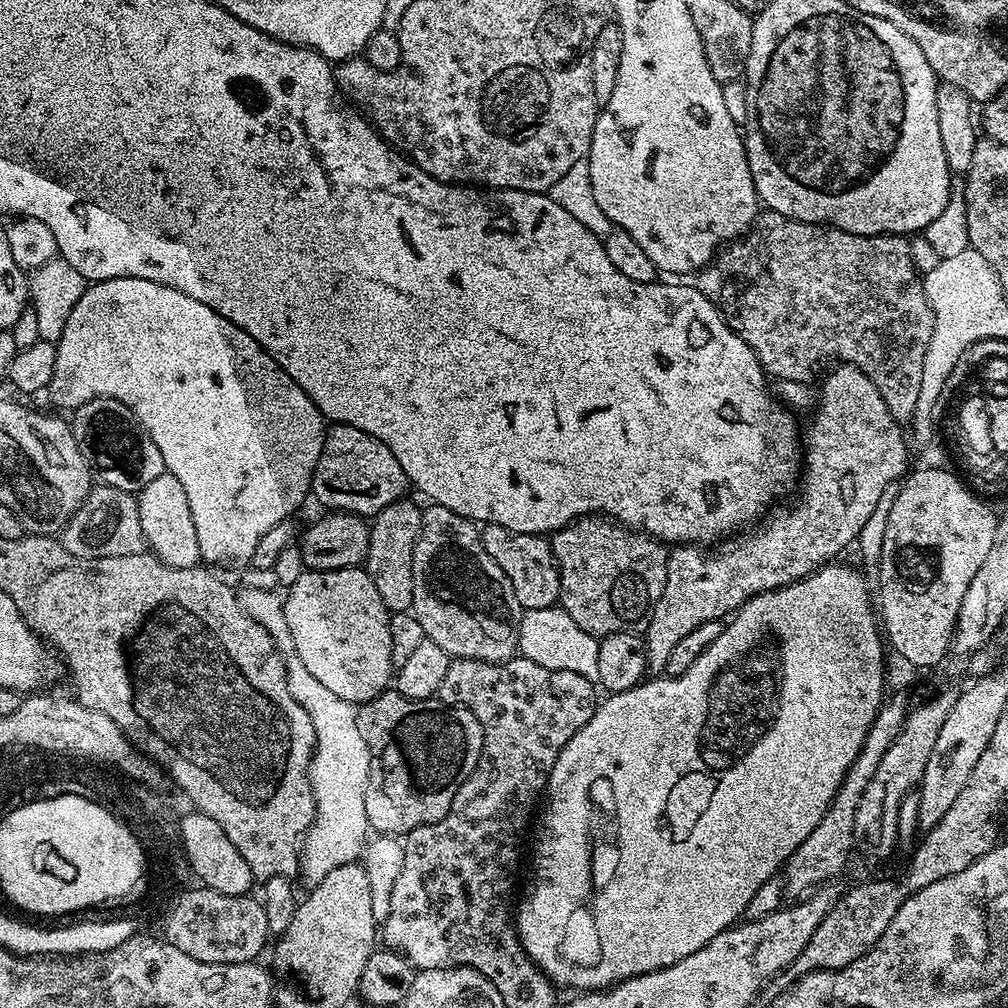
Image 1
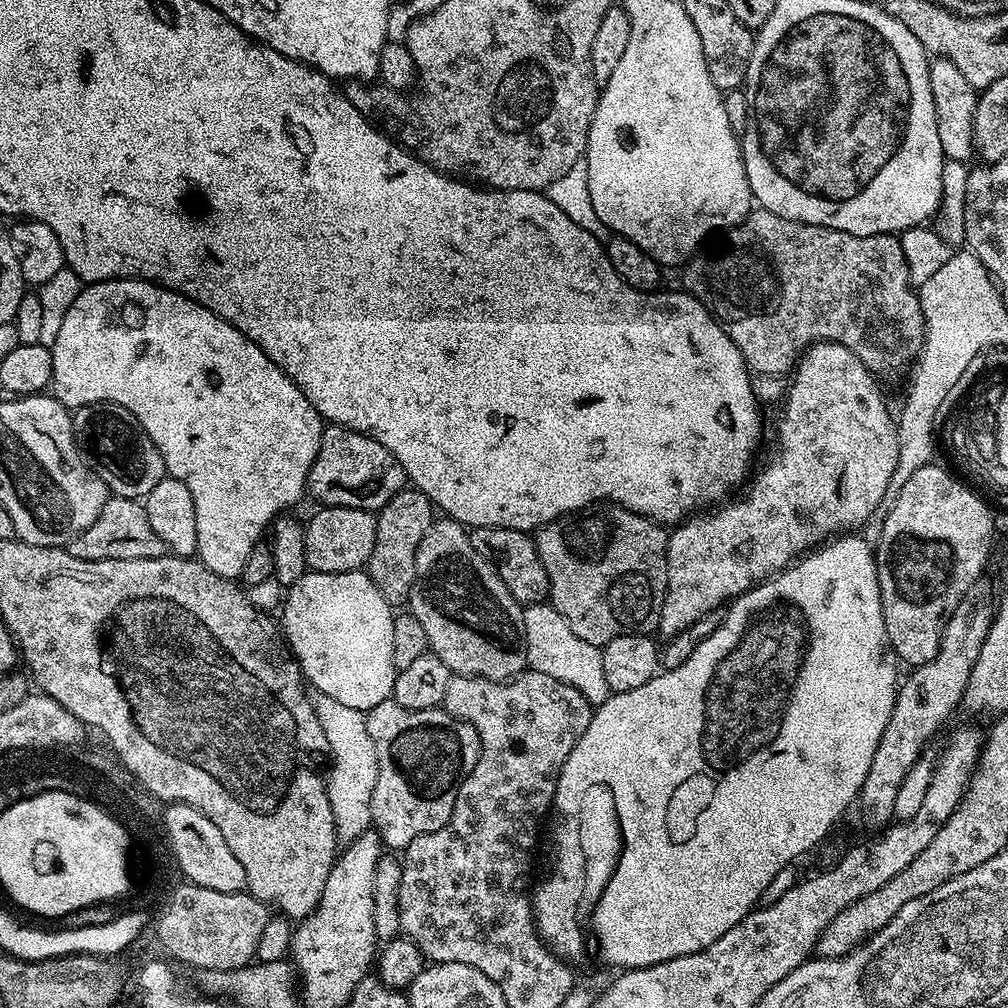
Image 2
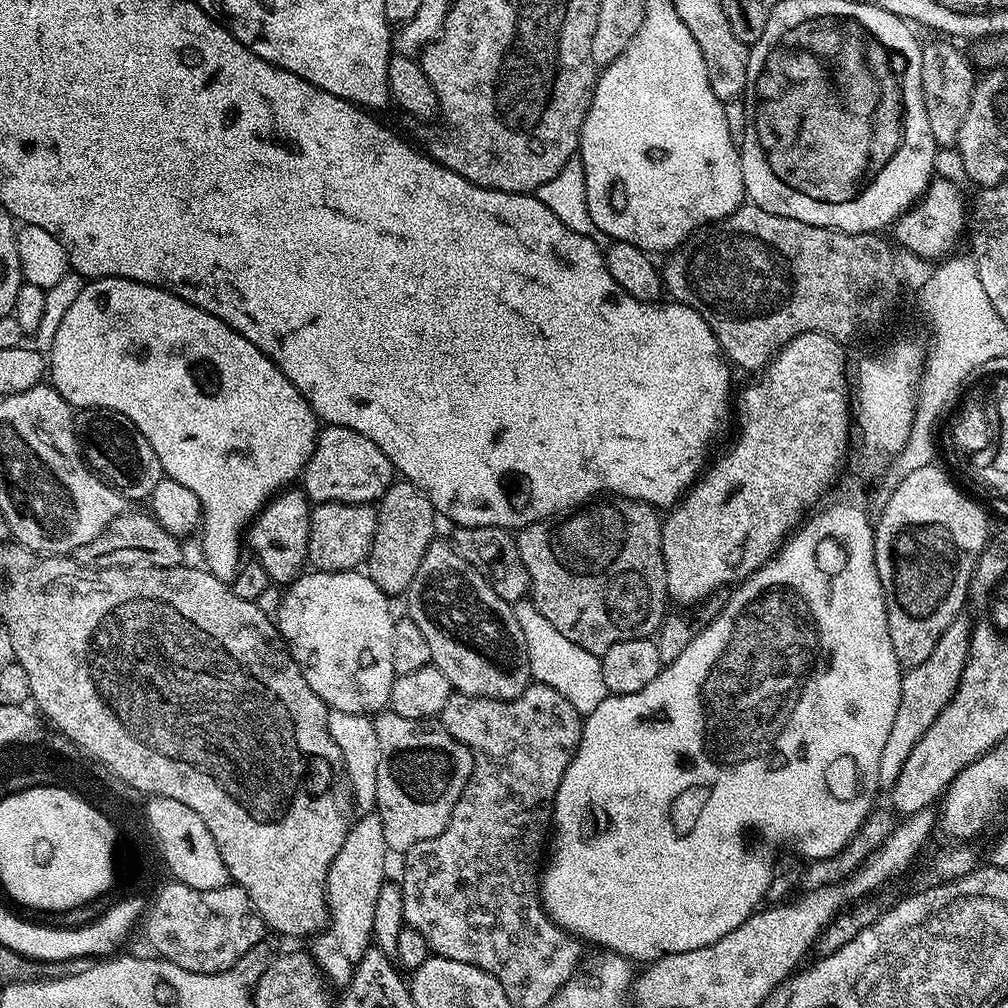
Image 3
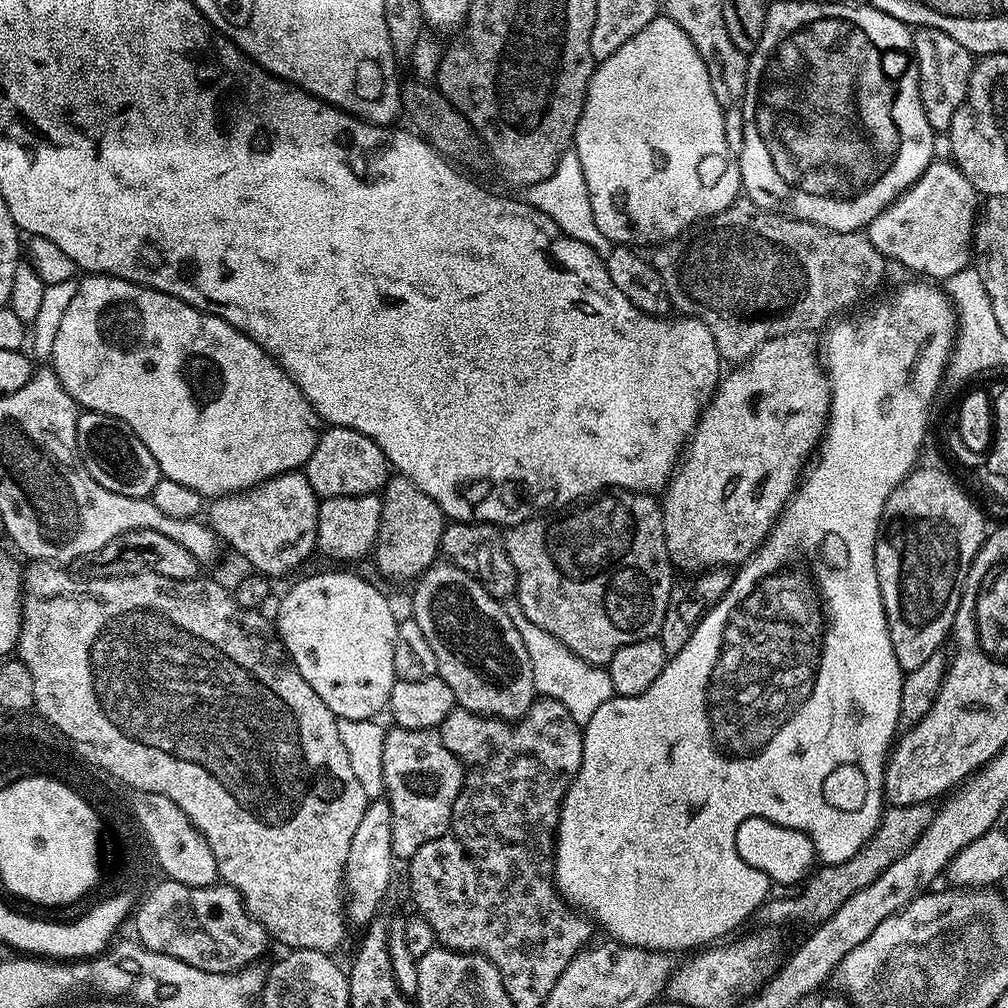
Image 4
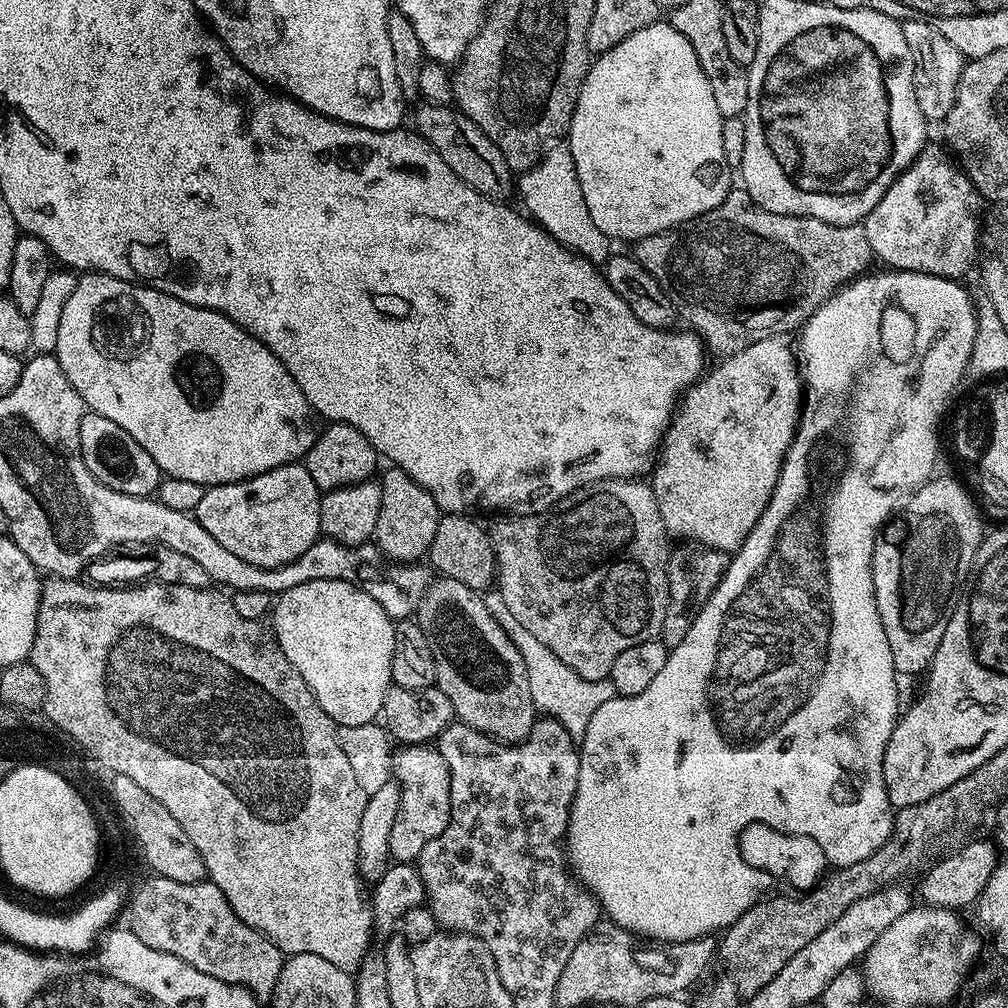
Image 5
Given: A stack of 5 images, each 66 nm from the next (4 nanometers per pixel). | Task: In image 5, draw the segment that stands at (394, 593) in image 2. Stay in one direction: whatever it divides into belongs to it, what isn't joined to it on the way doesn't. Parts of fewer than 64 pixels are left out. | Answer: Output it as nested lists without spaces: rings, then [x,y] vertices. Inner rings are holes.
[[[395,466],[389,469],[378,480],[382,490],[382,510],[378,510],[374,543],[389,560],[402,564],[423,561],[428,555],[430,542],[434,542],[434,530],[438,530],[442,510],[436,505],[432,495],[422,486],[418,486],[414,478],[410,478],[410,474]]]

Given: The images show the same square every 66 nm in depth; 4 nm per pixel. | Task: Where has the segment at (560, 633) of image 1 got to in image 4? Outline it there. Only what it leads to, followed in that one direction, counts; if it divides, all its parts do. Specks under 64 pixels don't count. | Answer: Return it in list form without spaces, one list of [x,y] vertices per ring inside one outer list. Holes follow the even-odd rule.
[[[512,602],[507,605],[510,618],[522,634],[522,642],[526,646],[526,654],[530,654],[530,670],[534,670],[534,686],[541,697],[557,700],[570,710],[574,722],[581,726],[588,724],[594,718],[594,710],[611,700],[614,693],[607,667],[598,664],[588,664],[578,654],[574,654],[554,634],[542,630],[542,626],[534,626],[530,618],[522,614],[520,605]]]

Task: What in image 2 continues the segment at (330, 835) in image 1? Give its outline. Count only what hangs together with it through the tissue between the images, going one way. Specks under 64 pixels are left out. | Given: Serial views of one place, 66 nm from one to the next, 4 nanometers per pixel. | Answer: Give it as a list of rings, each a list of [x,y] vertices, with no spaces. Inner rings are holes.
[[[321,695],[312,700],[312,705],[328,743],[330,767],[326,772],[326,787],[336,823],[336,839],[347,842],[369,831],[372,823],[370,798],[374,794],[374,782],[378,778],[374,742],[370,734],[366,734],[365,713],[354,710],[354,706],[342,706],[342,702],[334,702],[334,698]]]

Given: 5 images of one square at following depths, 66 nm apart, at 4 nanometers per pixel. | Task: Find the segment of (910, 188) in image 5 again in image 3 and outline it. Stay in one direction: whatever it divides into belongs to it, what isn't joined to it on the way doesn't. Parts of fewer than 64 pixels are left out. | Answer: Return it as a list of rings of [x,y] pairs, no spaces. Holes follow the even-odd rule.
[[[933,179],[925,190],[923,196],[891,225],[891,239],[895,241],[901,249],[910,250],[928,258],[944,258],[952,251],[951,248],[959,242],[960,236],[966,232],[966,200],[961,185],[943,179]]]

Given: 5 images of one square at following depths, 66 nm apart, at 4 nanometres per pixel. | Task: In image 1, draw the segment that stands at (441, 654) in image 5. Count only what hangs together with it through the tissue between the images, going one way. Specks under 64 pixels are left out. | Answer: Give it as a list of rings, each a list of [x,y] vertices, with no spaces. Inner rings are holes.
[[[429,503],[427,507],[420,514],[422,526],[412,555],[412,615],[418,618],[425,637],[442,646],[449,658],[485,660],[491,664],[511,660],[518,652],[522,609],[518,598],[514,598],[508,575],[486,554],[486,546],[480,541],[480,528],[473,521],[462,514],[454,514],[454,510],[446,510],[441,504]]]

